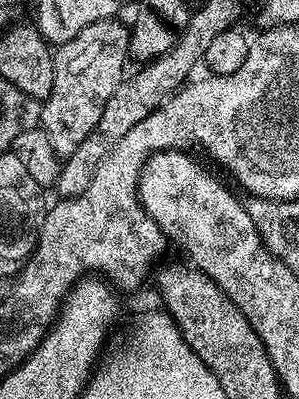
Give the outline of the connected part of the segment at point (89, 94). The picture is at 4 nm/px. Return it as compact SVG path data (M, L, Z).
M112 17L88 24L73 40L56 47L53 56L55 84L51 84L51 92L41 102L39 126L62 160L69 158L71 152L91 136L91 128L99 124L99 116L103 116L103 108L107 108L111 92L115 92L126 73L130 27L117 21Z

